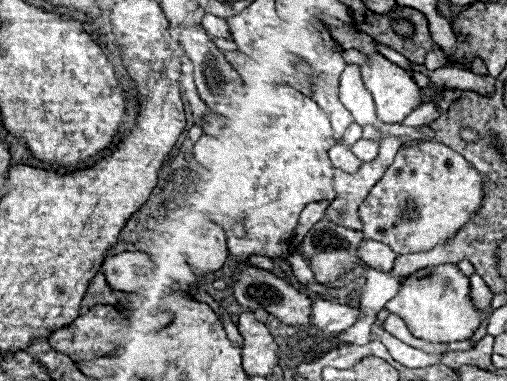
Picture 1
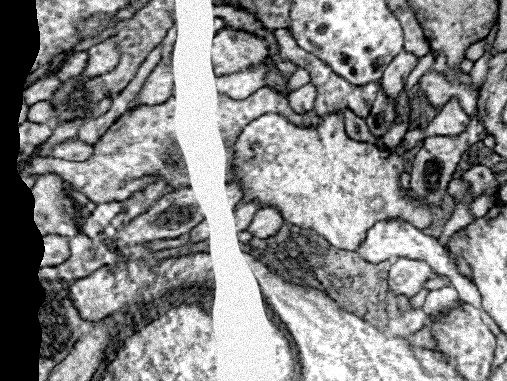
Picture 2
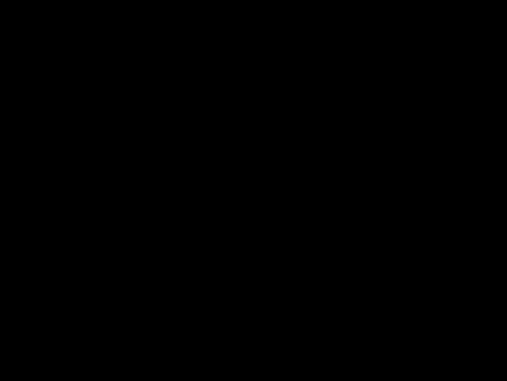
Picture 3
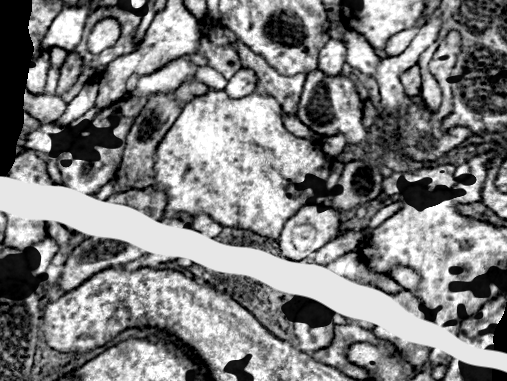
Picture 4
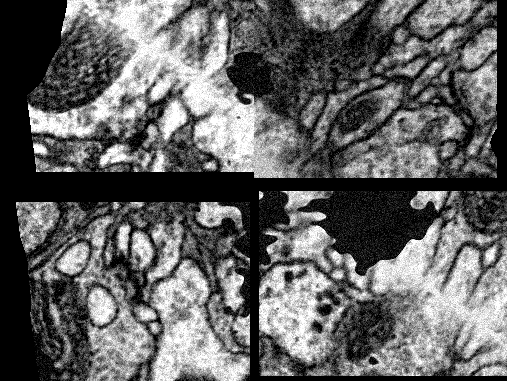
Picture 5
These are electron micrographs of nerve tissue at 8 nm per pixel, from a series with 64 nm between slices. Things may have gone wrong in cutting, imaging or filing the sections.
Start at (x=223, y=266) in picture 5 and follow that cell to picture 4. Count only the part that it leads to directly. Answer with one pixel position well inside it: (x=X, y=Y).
(x=331, y=60)

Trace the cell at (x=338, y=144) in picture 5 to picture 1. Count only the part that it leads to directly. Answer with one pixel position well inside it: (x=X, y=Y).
(x=219, y=85)

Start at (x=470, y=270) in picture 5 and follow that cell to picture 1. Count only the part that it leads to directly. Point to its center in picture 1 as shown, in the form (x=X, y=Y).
(x=381, y=2)

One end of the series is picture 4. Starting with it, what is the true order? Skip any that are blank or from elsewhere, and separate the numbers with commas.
4, 1, 2, 5

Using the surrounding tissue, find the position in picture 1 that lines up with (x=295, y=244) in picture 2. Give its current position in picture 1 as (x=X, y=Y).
(x=192, y=178)

